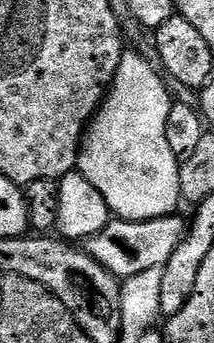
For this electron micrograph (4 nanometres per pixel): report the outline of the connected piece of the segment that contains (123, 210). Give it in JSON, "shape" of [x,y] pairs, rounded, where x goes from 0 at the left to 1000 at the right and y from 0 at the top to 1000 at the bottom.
{"shape":[[[617,143],[584,146],[551,178],[533,236],[505,254],[481,300],[435,335],[411,379],[374,411],[364,493],[383,516],[402,516],[402,528],[421,528],[439,551],[458,551],[458,563],[477,563],[509,618],[547,638],[701,644],[808,624],[836,606],[822,601],[846,601],[850,592],[841,475],[813,446],[794,446],[794,420],[776,414],[776,341],[794,341],[813,289],[808,280],[785,280],[790,245],[771,222],[720,190],[715,195],[682,163],[650,160]]]}

